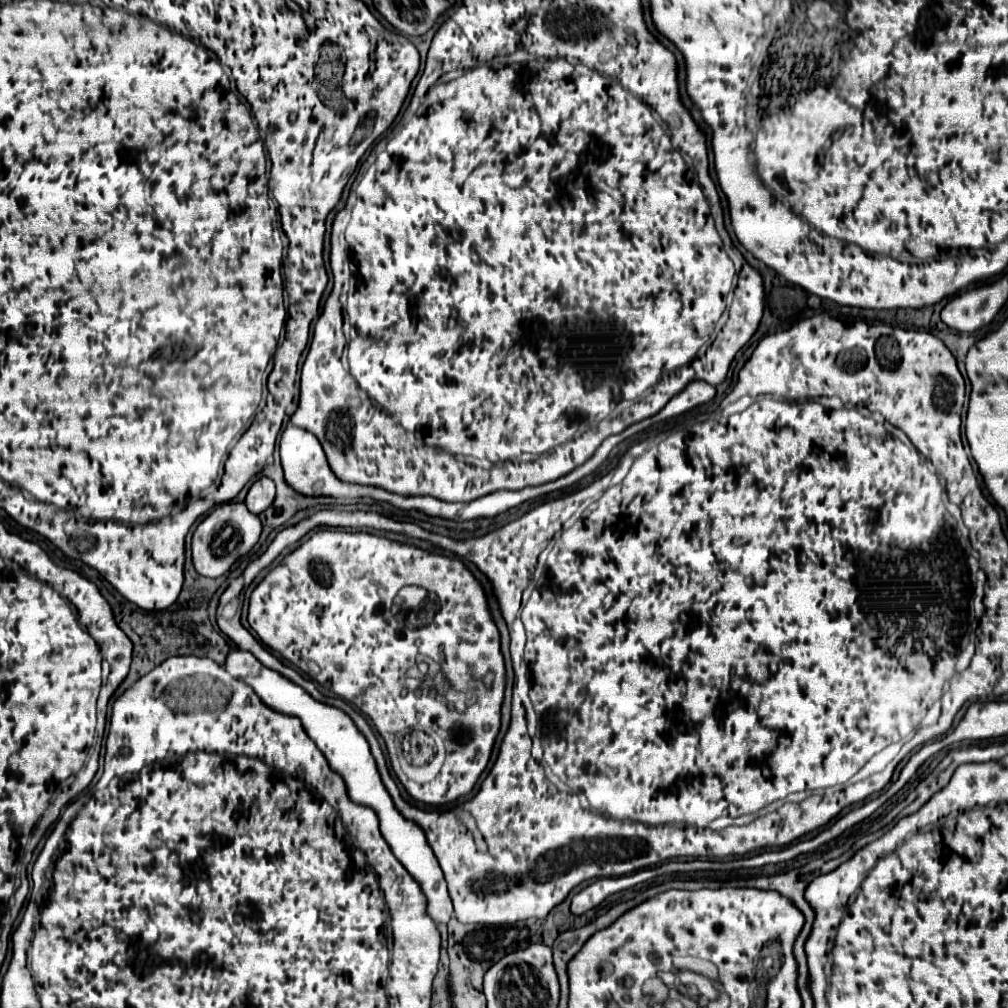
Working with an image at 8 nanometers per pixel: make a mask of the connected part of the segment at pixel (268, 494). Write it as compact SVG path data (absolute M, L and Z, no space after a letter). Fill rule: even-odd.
M259 477L249 489L245 505L251 513L259 515L273 503L273 499L275 499L275 483L269 477Z

